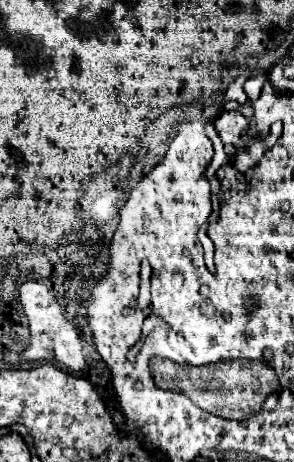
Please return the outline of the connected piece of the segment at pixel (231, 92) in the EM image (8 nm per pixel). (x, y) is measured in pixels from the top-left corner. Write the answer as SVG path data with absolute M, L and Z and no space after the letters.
M234 80L228 90L226 90L226 100L236 100L236 102L246 102L248 96L244 92L244 80Z

